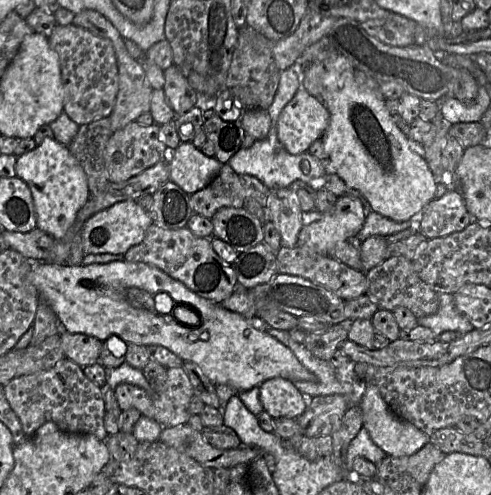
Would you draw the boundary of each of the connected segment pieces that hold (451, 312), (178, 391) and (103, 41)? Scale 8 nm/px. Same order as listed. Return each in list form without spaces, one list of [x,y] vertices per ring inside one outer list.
[[[438,293],[439,306],[436,313],[418,318],[418,324],[431,329],[436,338],[445,331],[469,333],[475,328],[457,310],[453,294]]]
[[[183,367],[167,368],[167,380],[162,392],[156,392],[153,396],[133,384],[122,383],[114,389],[115,397],[122,411],[136,408],[143,416],[154,419],[163,428],[175,427],[187,424],[191,417],[189,405],[194,396],[193,387]]]
[[[72,23],[57,25],[48,42],[58,55],[61,68],[63,112],[80,126],[110,117],[119,89],[117,59],[111,41]]]

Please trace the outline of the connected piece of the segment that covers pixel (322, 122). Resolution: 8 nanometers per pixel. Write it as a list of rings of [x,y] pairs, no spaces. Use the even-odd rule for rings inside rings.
[[[301,87],[281,111],[276,122],[277,137],[292,155],[306,153],[329,123],[324,104]]]

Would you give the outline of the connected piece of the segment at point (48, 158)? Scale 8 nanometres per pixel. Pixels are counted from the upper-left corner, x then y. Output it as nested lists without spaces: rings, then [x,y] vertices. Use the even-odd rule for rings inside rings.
[[[45,138],[35,149],[17,158],[15,171],[16,177],[25,182],[31,191],[36,213],[36,227],[55,240],[63,238],[76,221],[78,211],[90,198],[87,176],[68,146],[54,138]]]

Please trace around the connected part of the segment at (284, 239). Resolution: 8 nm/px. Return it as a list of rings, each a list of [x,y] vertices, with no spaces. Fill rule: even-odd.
[[[289,187],[270,189],[267,211],[280,233],[282,247],[295,248],[304,226],[304,212],[296,193]]]

